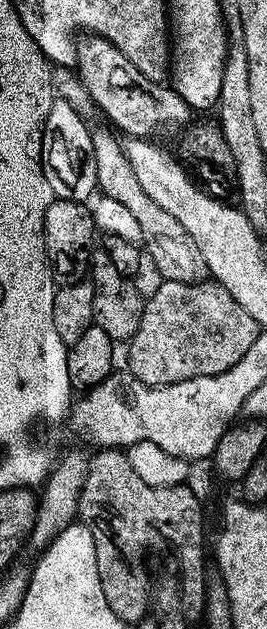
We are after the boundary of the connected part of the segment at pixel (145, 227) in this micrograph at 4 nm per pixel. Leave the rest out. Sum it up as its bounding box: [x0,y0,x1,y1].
[93,126,210,283]

